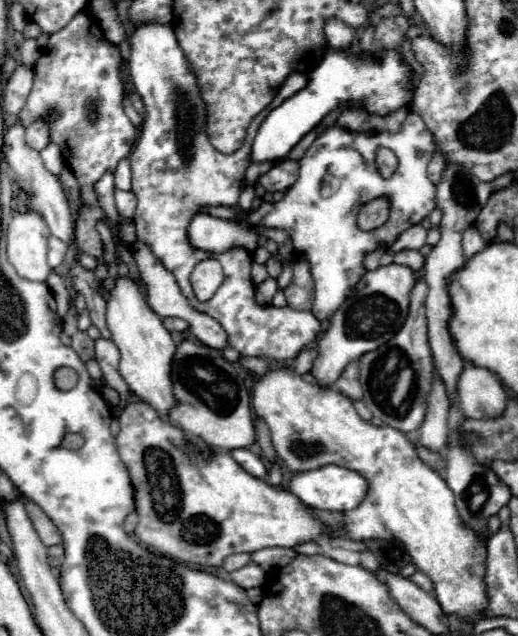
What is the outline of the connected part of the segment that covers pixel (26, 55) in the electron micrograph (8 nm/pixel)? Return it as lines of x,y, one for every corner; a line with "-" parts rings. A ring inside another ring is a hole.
24,39
20,45
18,45
18,51
20,51
20,59
26,67
34,67
36,59
40,57
40,49
38,49
38,43
36,39

